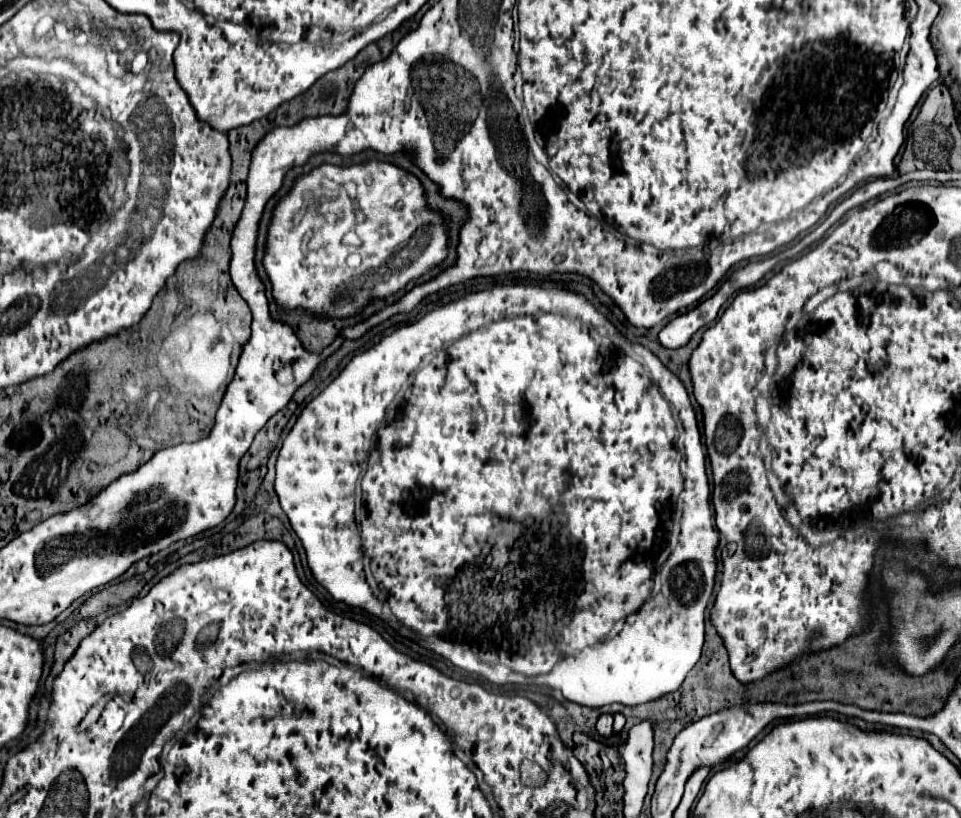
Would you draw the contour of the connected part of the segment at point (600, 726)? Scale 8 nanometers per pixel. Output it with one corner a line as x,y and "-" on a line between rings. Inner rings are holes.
609,713
599,715
599,719
597,719
597,731
599,731
599,735
609,737
613,733
613,715
609,715

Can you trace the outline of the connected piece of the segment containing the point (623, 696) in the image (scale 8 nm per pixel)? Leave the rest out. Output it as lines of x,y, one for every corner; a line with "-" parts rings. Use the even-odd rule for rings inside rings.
511,284
511,285
496,285
491,289
481,292
470,294
469,297
463,297
447,307
441,307
441,309
435,309
431,313
427,313
423,319
419,319
417,323
413,325
407,325
407,327
401,327
399,331
387,335
381,339
381,343
377,343
375,347
371,347
369,351
353,357
349,361
349,365
339,373
337,379
333,379
325,391
321,391
311,403
307,403
307,407
301,411
297,423
293,425
293,429
289,431
289,435
285,437
283,441
283,447
279,451
279,459
277,459
277,477
275,477
275,491
279,495
279,501
281,501
281,507
283,511
287,513
289,521
291,521
291,527
295,529
295,533
299,535
303,547
305,547
305,553
307,553
307,563
315,575
315,579
333,595
335,601
343,601
351,607
361,607
377,617
383,615
383,601
371,591
371,587
367,585
365,581
365,573
363,573
363,560
365,555
371,557
371,571
375,575
375,581
377,581
377,587
383,591
385,595
385,601
389,603
393,615
407,627
411,627
413,631
425,635
425,637
441,637
441,643
445,647
453,647
457,651
463,651
463,655
467,655
469,659
469,667
473,667
473,671
481,673
481,675
489,675
493,667
493,663
503,663
507,665
509,669
513,671
519,671
519,675
525,677
525,683
493,683
496,685
505,684
530,684
537,686
548,686
553,689
559,689
563,693
563,697
567,701
573,701
573,703
579,703
579,705
587,705
587,707
603,707
603,705
609,705
609,703
621,703
621,705
641,705
641,703
647,703
651,699
657,699
665,693
671,693
671,691
677,691
679,685
683,683
683,679
687,677
687,673
693,669
693,665
699,661
701,657
701,647
703,647
703,639
705,639
705,607
711,599
711,593
713,593
713,583
715,583
715,571
717,571
717,563
715,563
715,549
717,549
717,541
719,541
719,535
715,533
715,527
713,527
713,519
711,519
711,509
709,509
709,483
707,483
707,475
705,475
705,453
701,449
701,435
699,435
699,429
697,429
697,419
695,419
695,411
691,407
691,401
687,397
687,391
683,387
683,383
667,369
661,365
661,361
647,348
637,344
630,343
625,339
616,329
614,325
611,325
607,321
607,317
600,313
585,297
577,295
576,292
565,289
545,289
538,285
533,284
-
402,387
409,387
407,393
405,393
405,403
399,405
393,411
389,411
389,405
391,401
395,399
395,395
399,393
399,389
-
671,405
675,405
677,413
679,413
679,419
683,423
683,433
679,435
677,439
677,423
673,419
673,413
671,413
-
367,457
369,457
369,465
367,465
367,471
365,471
365,477
361,481
361,487
363,487
363,511
361,511
361,537
357,523
355,523
355,485
357,485
357,475
361,473
361,465
367,463
-
675,499
677,499
677,505
681,507
681,521
679,521
679,527
681,527
681,533
679,533
679,541
677,541
677,547
671,551
671,555
667,557
667,563
673,563
671,571
669,571
669,577
667,577
667,617
665,619
651,619
651,617
645,617
641,611
639,613
633,613
637,611
643,601
649,597
651,589
653,589
653,567
655,567
655,559
659,555
657,549
661,549
663,541
665,541
665,535
663,535
663,517
667,513
671,513
671,507
675,505
-
623,623
623,629
615,635
615,629

